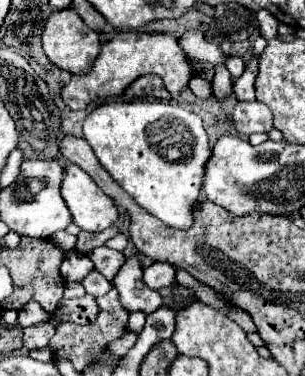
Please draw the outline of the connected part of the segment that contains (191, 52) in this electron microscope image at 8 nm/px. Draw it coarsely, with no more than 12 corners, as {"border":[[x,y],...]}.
{"border":[[199,30],[179,38],[189,59],[225,63],[221,47],[205,41]]}

